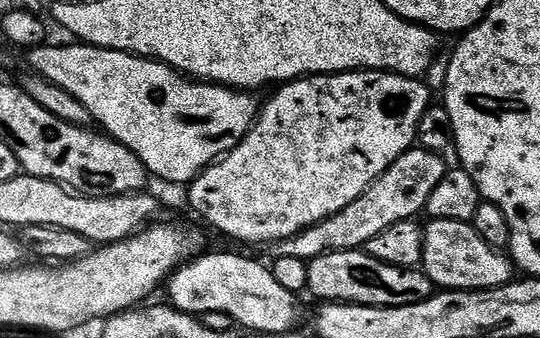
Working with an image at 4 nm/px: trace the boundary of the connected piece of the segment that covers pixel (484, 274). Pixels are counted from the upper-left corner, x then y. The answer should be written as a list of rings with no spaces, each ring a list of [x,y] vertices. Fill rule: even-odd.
[[[431,219],[424,226],[422,269],[440,290],[493,290],[513,281],[514,263],[504,250],[496,250],[473,228],[471,222]]]

